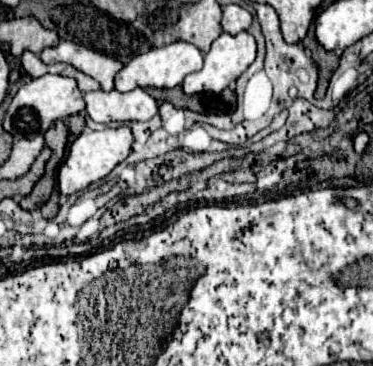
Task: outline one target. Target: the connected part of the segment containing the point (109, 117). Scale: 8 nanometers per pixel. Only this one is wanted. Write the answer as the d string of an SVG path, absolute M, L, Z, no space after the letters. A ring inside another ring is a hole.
M141 87L129 91L129 93L119 93L119 91L93 91L83 95L87 103L87 113L95 123L125 123L125 121L147 121L151 119L159 103L149 97Z

